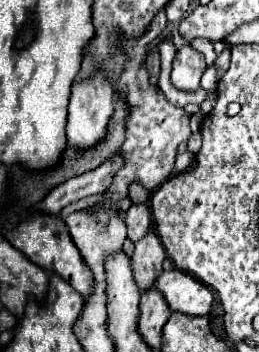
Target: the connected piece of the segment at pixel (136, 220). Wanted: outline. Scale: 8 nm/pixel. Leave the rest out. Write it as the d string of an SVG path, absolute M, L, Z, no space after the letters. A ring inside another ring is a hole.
M132 205L126 211L126 225L128 225L128 239L130 241L136 243L138 239L142 239L152 225L152 215L150 215L148 205Z

